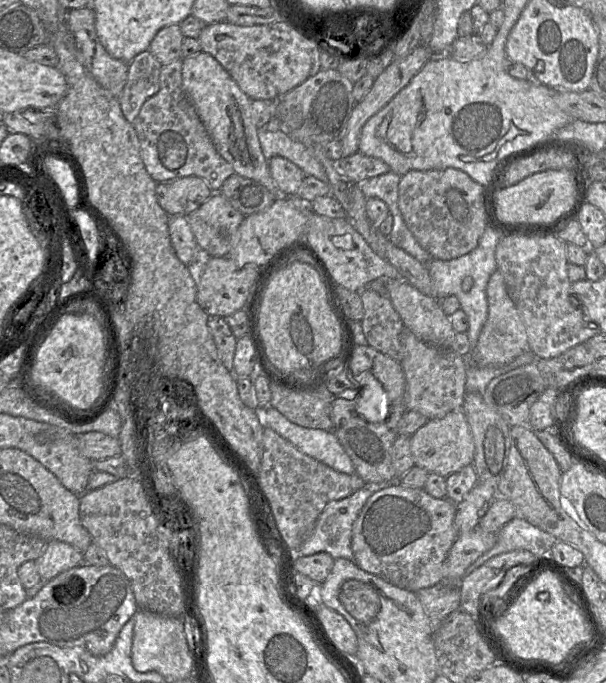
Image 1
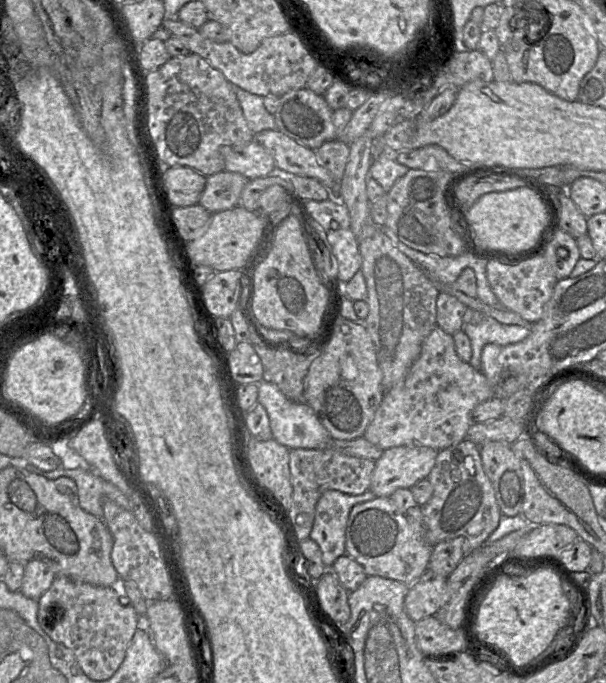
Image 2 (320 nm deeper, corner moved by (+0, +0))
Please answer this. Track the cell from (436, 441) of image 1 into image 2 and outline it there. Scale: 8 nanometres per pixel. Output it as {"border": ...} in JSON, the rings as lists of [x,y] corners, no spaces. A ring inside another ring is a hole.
{"border":[[[398,446],[386,449],[375,461],[370,491],[376,497],[390,497],[399,488],[410,489],[422,479],[427,479],[433,469],[438,451],[424,446]]]}

